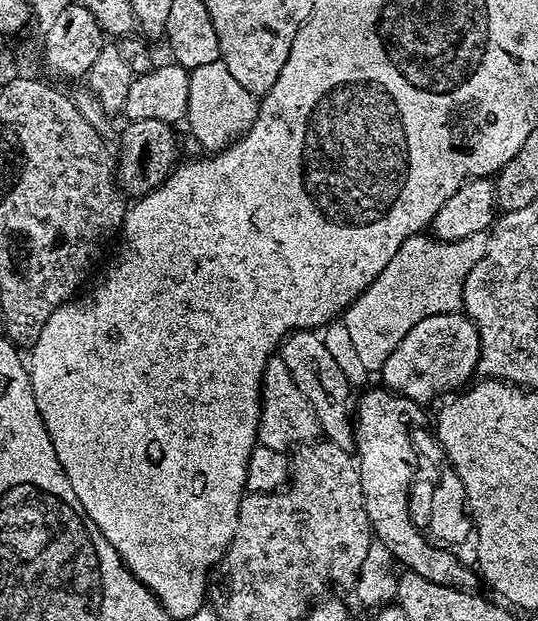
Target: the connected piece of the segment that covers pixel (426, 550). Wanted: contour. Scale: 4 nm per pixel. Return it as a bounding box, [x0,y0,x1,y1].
[356,386,476,590]

